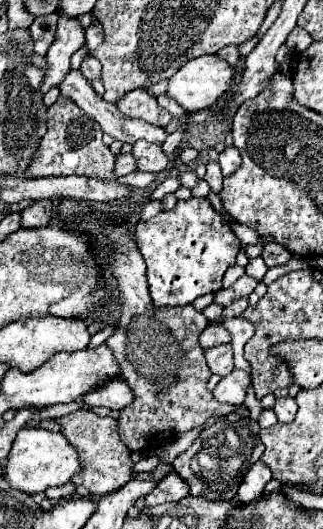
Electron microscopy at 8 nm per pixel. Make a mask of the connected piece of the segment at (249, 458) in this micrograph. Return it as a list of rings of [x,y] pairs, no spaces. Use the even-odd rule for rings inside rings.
[[[250,416],[238,420],[216,420],[210,428],[194,440],[194,444],[180,454],[172,466],[174,470],[190,482],[192,494],[202,494],[204,498],[234,498],[236,490],[246,476],[246,470],[254,466],[264,452],[260,440],[260,424]]]

